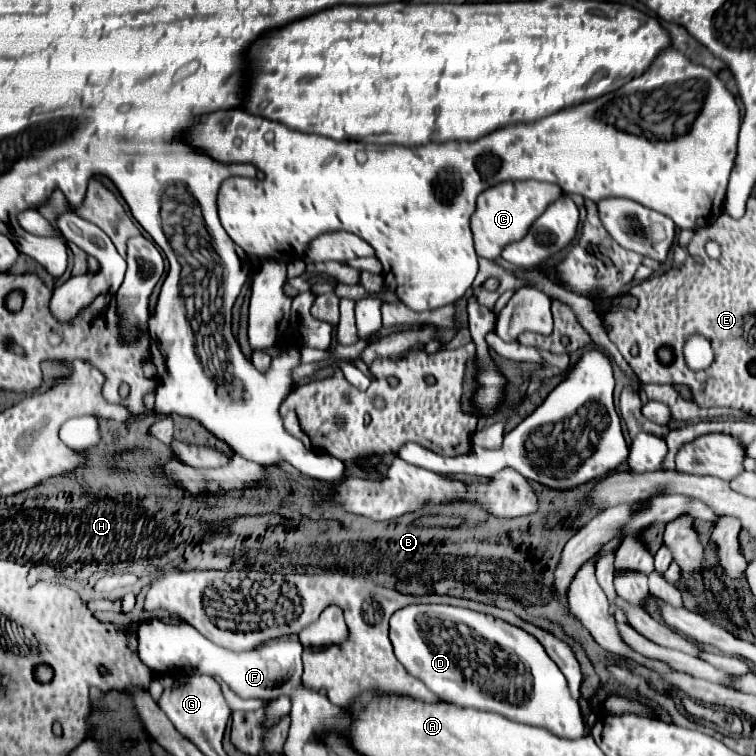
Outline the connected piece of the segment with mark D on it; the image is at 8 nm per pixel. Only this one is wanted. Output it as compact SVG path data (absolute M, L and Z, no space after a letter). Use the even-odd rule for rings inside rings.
M411 604L391 616L391 642L407 672L445 702L497 712L519 724L551 730L551 734L567 740L583 738L587 730L563 672L547 656L541 642L519 626L467 608Z

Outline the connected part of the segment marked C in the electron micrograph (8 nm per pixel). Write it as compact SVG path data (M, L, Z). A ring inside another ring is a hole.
M537 180L525 182L501 182L487 188L477 198L477 210L471 218L471 230L475 238L475 250L483 258L499 258L505 244L521 240L529 226L545 212L545 208L563 196L563 190L555 184L545 184Z

